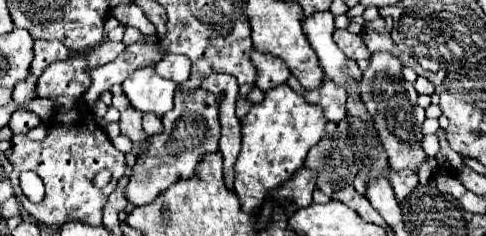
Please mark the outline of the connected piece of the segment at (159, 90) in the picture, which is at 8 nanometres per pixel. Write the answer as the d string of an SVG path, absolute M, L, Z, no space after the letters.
M154 65L134 71L122 83L122 89L134 109L142 113L156 113L156 115L164 115L174 107L176 87L178 85L174 81L162 79L154 71Z

